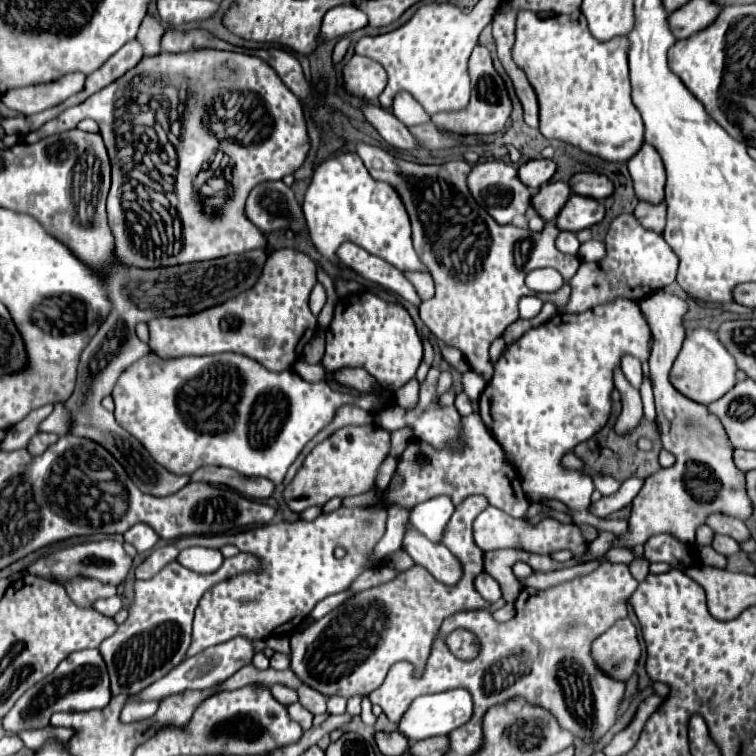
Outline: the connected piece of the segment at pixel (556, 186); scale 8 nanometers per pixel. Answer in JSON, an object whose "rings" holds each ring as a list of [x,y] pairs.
{"rings":[[[561,181],[547,183],[539,187],[537,195],[533,195],[531,207],[537,211],[537,215],[543,221],[553,221],[561,211],[561,207],[565,205],[565,201],[569,199],[569,195],[571,195],[569,183],[561,183]]]}

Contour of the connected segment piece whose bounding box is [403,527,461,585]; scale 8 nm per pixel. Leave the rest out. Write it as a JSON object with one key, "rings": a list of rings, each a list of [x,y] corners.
{"rings":[[[405,527],[403,551],[407,551],[417,565],[423,565],[437,581],[445,585],[455,585],[461,579],[461,565],[453,553],[443,545],[433,545],[427,537],[421,537],[417,529]]]}

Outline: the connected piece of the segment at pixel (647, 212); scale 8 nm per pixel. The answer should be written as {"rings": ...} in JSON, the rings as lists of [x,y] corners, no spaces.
{"rings":[[[641,201],[633,215],[637,217],[637,221],[641,221],[641,225],[645,229],[653,229],[655,233],[663,235],[663,229],[665,229],[665,203],[661,205],[651,205],[651,203],[645,203]]]}

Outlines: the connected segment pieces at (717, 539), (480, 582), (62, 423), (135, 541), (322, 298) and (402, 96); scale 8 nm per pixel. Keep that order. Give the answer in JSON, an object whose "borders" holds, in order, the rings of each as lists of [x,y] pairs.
{"borders":[[[[715,535],[713,537],[713,549],[721,555],[731,555],[731,553],[739,551],[739,545],[737,545],[737,541],[733,541],[727,535]]],[[[485,571],[475,577],[475,589],[481,593],[483,599],[487,599],[487,601],[491,601],[491,603],[495,603],[495,601],[501,599],[499,583],[497,583],[489,573],[485,573]]],[[[61,403],[55,405],[55,411],[53,411],[53,417],[47,417],[41,425],[39,425],[39,431],[45,431],[45,433],[57,433],[57,435],[65,435],[69,431],[69,413],[65,411],[65,407]]],[[[145,523],[133,525],[129,531],[123,533],[123,537],[125,537],[127,543],[131,543],[137,549],[137,553],[153,549],[155,543],[159,541],[159,535],[149,525],[145,525]]],[[[317,283],[317,285],[315,285],[315,289],[311,291],[311,301],[309,301],[309,307],[311,307],[313,315],[319,315],[319,311],[321,311],[321,309],[323,309],[323,305],[325,305],[325,301],[327,301],[325,287],[323,287],[321,283]]],[[[397,93],[395,103],[393,103],[393,115],[407,127],[431,121],[431,117],[425,113],[425,109],[421,109],[421,105],[409,93]]]]}

